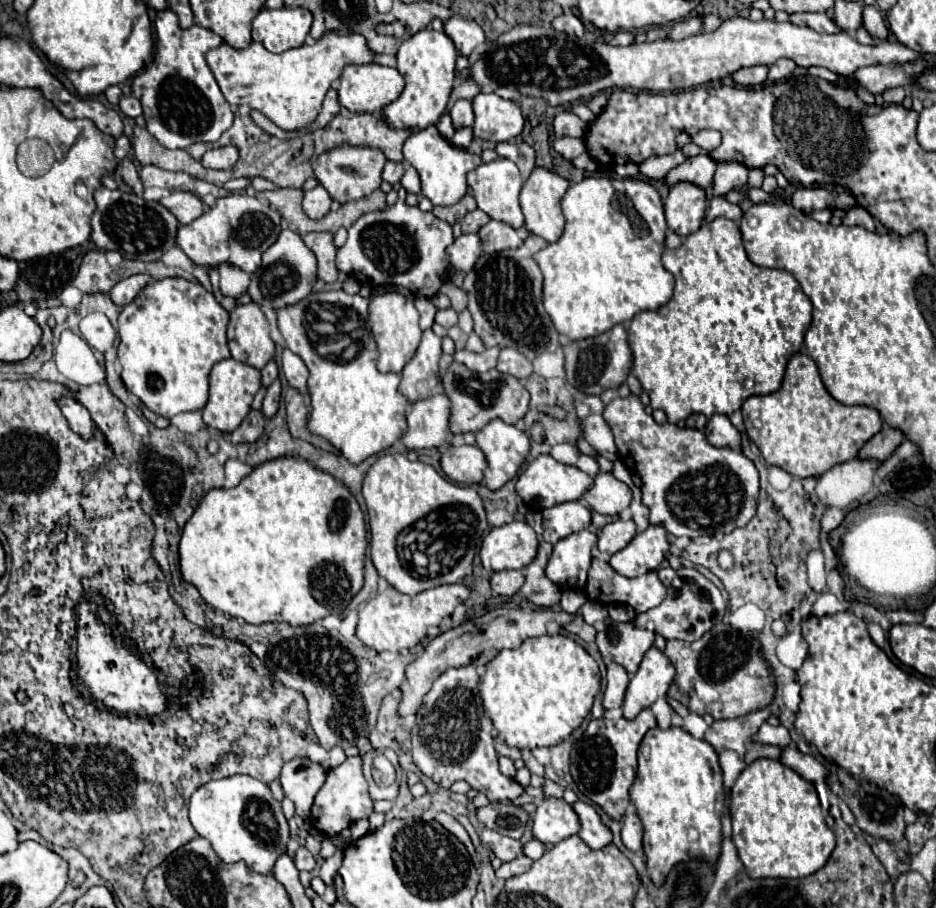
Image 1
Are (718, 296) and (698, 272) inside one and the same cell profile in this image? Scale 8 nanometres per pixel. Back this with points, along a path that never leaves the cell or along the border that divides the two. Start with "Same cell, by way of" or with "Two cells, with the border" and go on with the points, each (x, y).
Same cell, by way of (708, 284)

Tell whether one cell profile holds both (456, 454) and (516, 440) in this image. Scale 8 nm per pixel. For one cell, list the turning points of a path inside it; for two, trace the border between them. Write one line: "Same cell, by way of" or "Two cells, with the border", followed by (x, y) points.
Two cells, with the border (476, 444), (477, 447), (479, 447), (479, 449), (483, 451), (485, 459), (487, 460), (487, 468), (484, 470), (483, 483)

